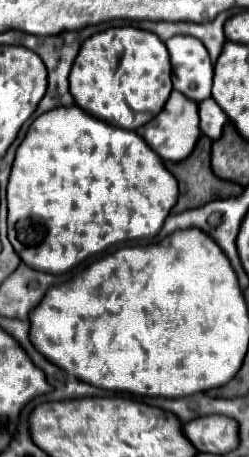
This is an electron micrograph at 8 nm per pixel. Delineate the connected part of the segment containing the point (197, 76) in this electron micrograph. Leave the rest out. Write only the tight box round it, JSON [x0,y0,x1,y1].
[167,35,213,101]

